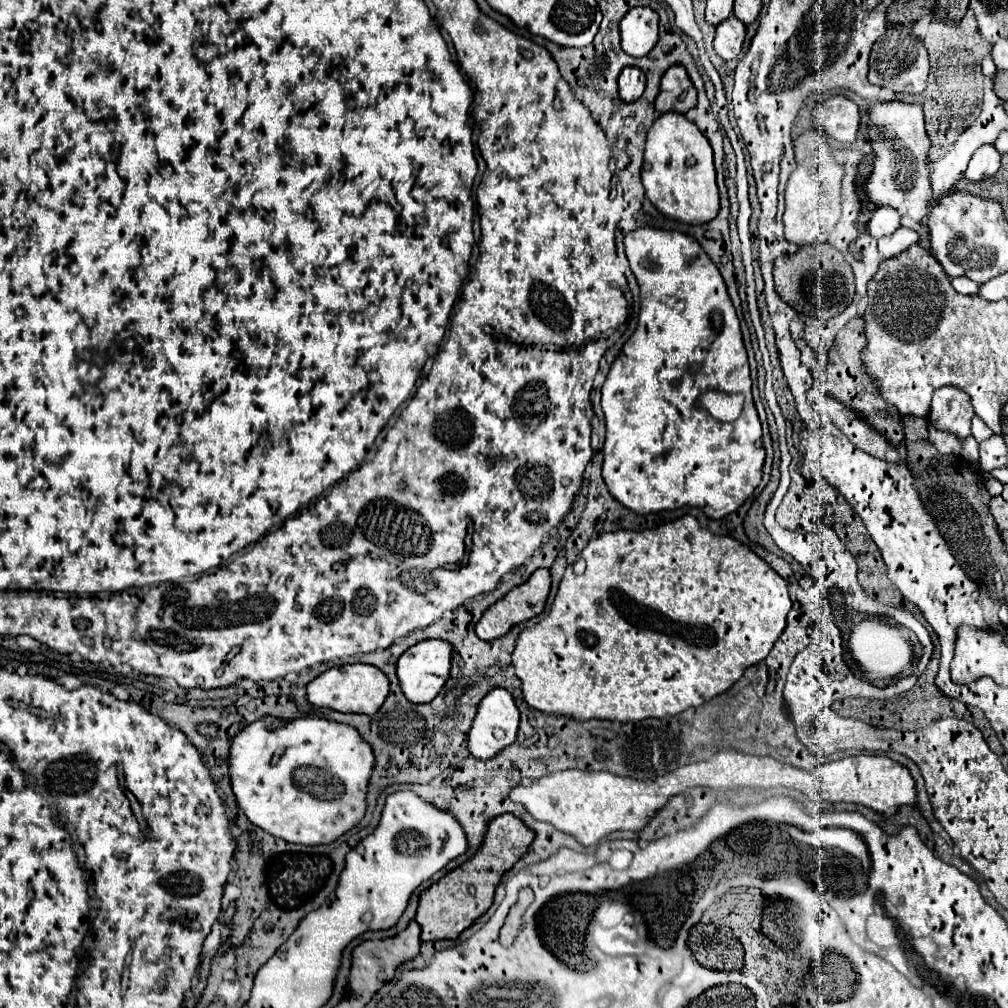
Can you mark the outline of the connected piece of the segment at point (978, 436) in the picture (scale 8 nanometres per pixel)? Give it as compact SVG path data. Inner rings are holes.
M977 416L973 418L973 426L971 426L971 430L973 430L973 438L975 438L977 442L983 442L983 440L987 440L987 438L993 436L993 430L991 430L983 420L979 420Z

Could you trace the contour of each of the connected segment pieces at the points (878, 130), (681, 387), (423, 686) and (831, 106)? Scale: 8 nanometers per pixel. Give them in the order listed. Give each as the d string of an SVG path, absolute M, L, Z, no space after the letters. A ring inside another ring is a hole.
M887 102L875 104L867 112L867 138L875 148L875 166L865 186L869 198L877 206L893 206L901 216L913 218L917 224L929 214L933 190L927 178L927 150L931 146L919 104Z
M639 228L625 236L625 252L627 252L631 270L637 278L637 284L641 288L641 312L639 312L637 330L623 344L619 356L611 364L607 380L601 388L601 408L603 408L605 424L607 424L607 438L605 438L605 446L603 446L603 456L605 456L603 458L603 480L609 488L609 492L613 494L613 498L617 498L625 508L629 508L637 514L653 514L653 512L663 512L663 510L675 510L681 506L693 506L693 508L701 508L709 518L721 520L727 514L735 512L753 494L753 490L761 482L761 468L765 462L765 448L761 444L761 422L759 422L757 408L751 398L749 362L747 362L747 352L745 352L737 312L733 308L733 302L727 294L727 288L725 288L725 282L723 282L719 270L715 268L711 258L703 252L703 248L699 246L699 242L693 236L687 236L687 234L681 234L675 230L667 232L667 230L657 230L657 228ZM705 390L723 390L727 394L741 392L743 396L749 396L749 400L745 402L745 408L735 422L723 424L723 422L717 422L707 410L697 406L695 396L703 394Z
M423 640L411 646L407 652L403 652L397 662L397 678L405 698L411 700L413 704L431 702L439 694L441 686L449 676L449 660L451 660L451 644L443 640Z
M847 96L827 98L813 110L815 128L839 142L855 142L859 132L859 106Z

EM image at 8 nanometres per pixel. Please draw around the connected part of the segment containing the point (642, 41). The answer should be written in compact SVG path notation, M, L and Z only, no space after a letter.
M631 8L619 28L621 28L621 48L629 56L645 56L657 44L657 14L651 8Z

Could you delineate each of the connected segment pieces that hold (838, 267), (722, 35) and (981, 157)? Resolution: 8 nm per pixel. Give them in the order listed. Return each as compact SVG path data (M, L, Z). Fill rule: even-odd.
M803 244L795 254L785 254L775 260L775 290L791 308L805 316L829 320L841 314L853 300L855 284L853 270L843 254L831 244Z
M729 16L717 26L717 34L713 40L715 52L723 60L733 60L741 50L743 38L745 38L745 26L735 16Z
M985 144L975 150L975 154L969 162L969 168L965 172L965 178L979 182L979 180L993 176L999 168L1001 168L1001 154L995 150L995 146Z

